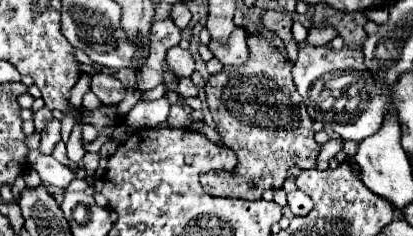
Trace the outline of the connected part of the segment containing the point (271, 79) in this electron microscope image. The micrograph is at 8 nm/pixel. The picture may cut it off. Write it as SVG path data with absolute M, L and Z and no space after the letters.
M249 36L249 64L243 68L223 68L219 74L211 76L205 86L207 106L217 124L219 136L225 146L231 146L239 158L233 172L209 171L200 176L201 186L207 194L213 196L229 196L229 198L245 198L259 200L267 188L281 188L285 182L285 172L291 166L299 166L303 170L315 166L315 158L319 154L319 144L313 140L311 118L301 102L301 96L291 78L291 60L285 60L275 46L271 46L265 38Z

